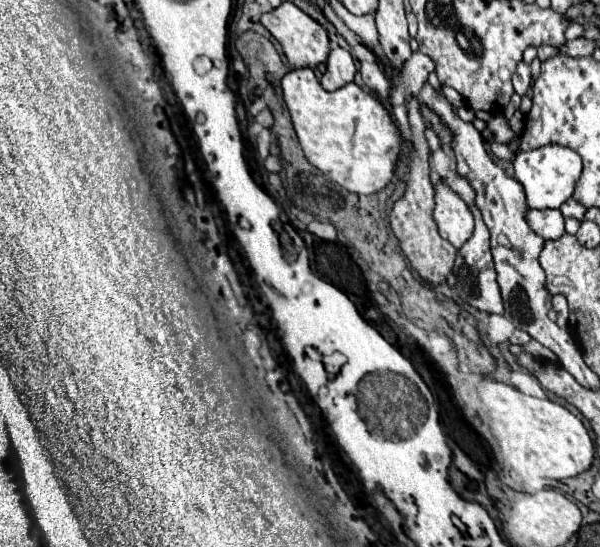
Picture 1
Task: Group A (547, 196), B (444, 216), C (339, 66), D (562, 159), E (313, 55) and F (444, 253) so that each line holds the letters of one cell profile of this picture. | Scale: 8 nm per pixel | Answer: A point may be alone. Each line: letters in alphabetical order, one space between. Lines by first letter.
A D
B
C
E
F

